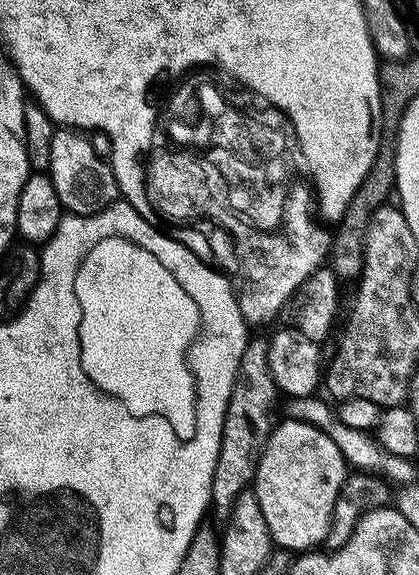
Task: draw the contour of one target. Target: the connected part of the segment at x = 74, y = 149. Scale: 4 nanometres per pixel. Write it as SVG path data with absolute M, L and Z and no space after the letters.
M58 128L49 160L48 176L53 178L53 186L61 200L61 208L74 217L94 217L104 209L122 200L119 183L108 160L101 161L97 149L88 141L86 134L72 128Z

